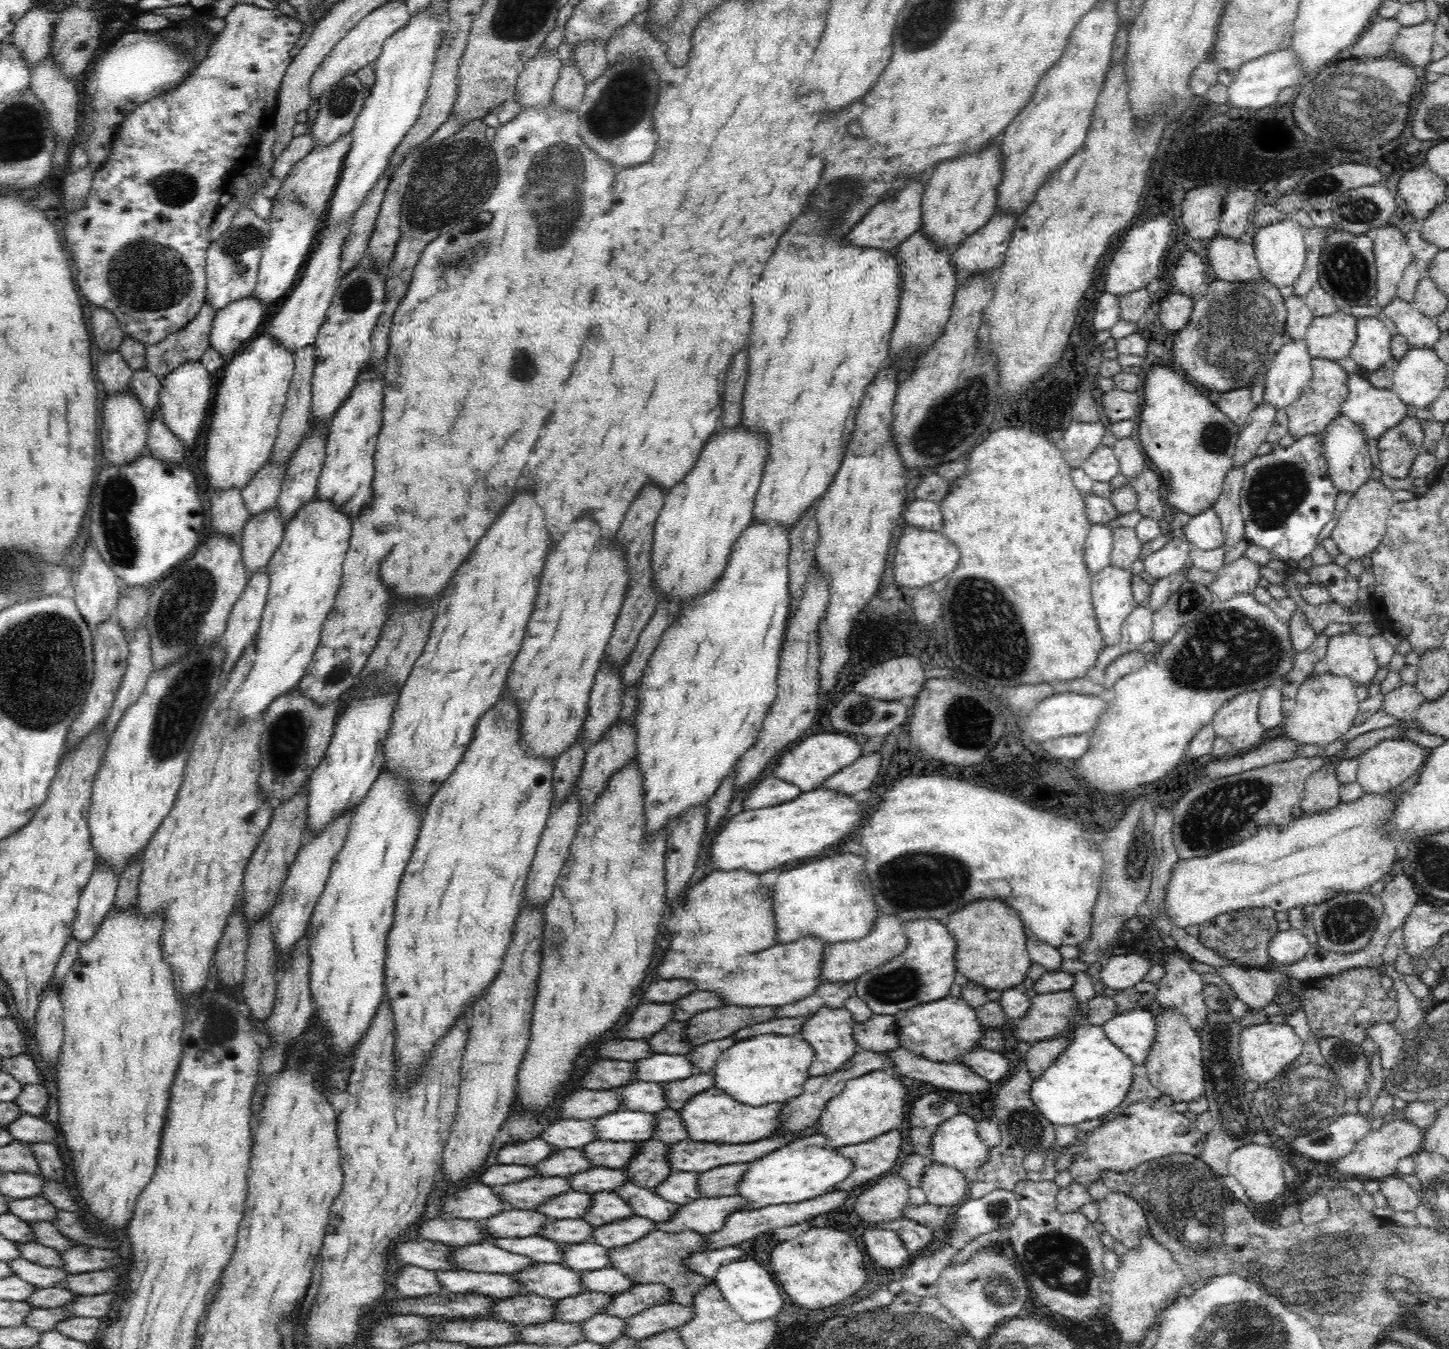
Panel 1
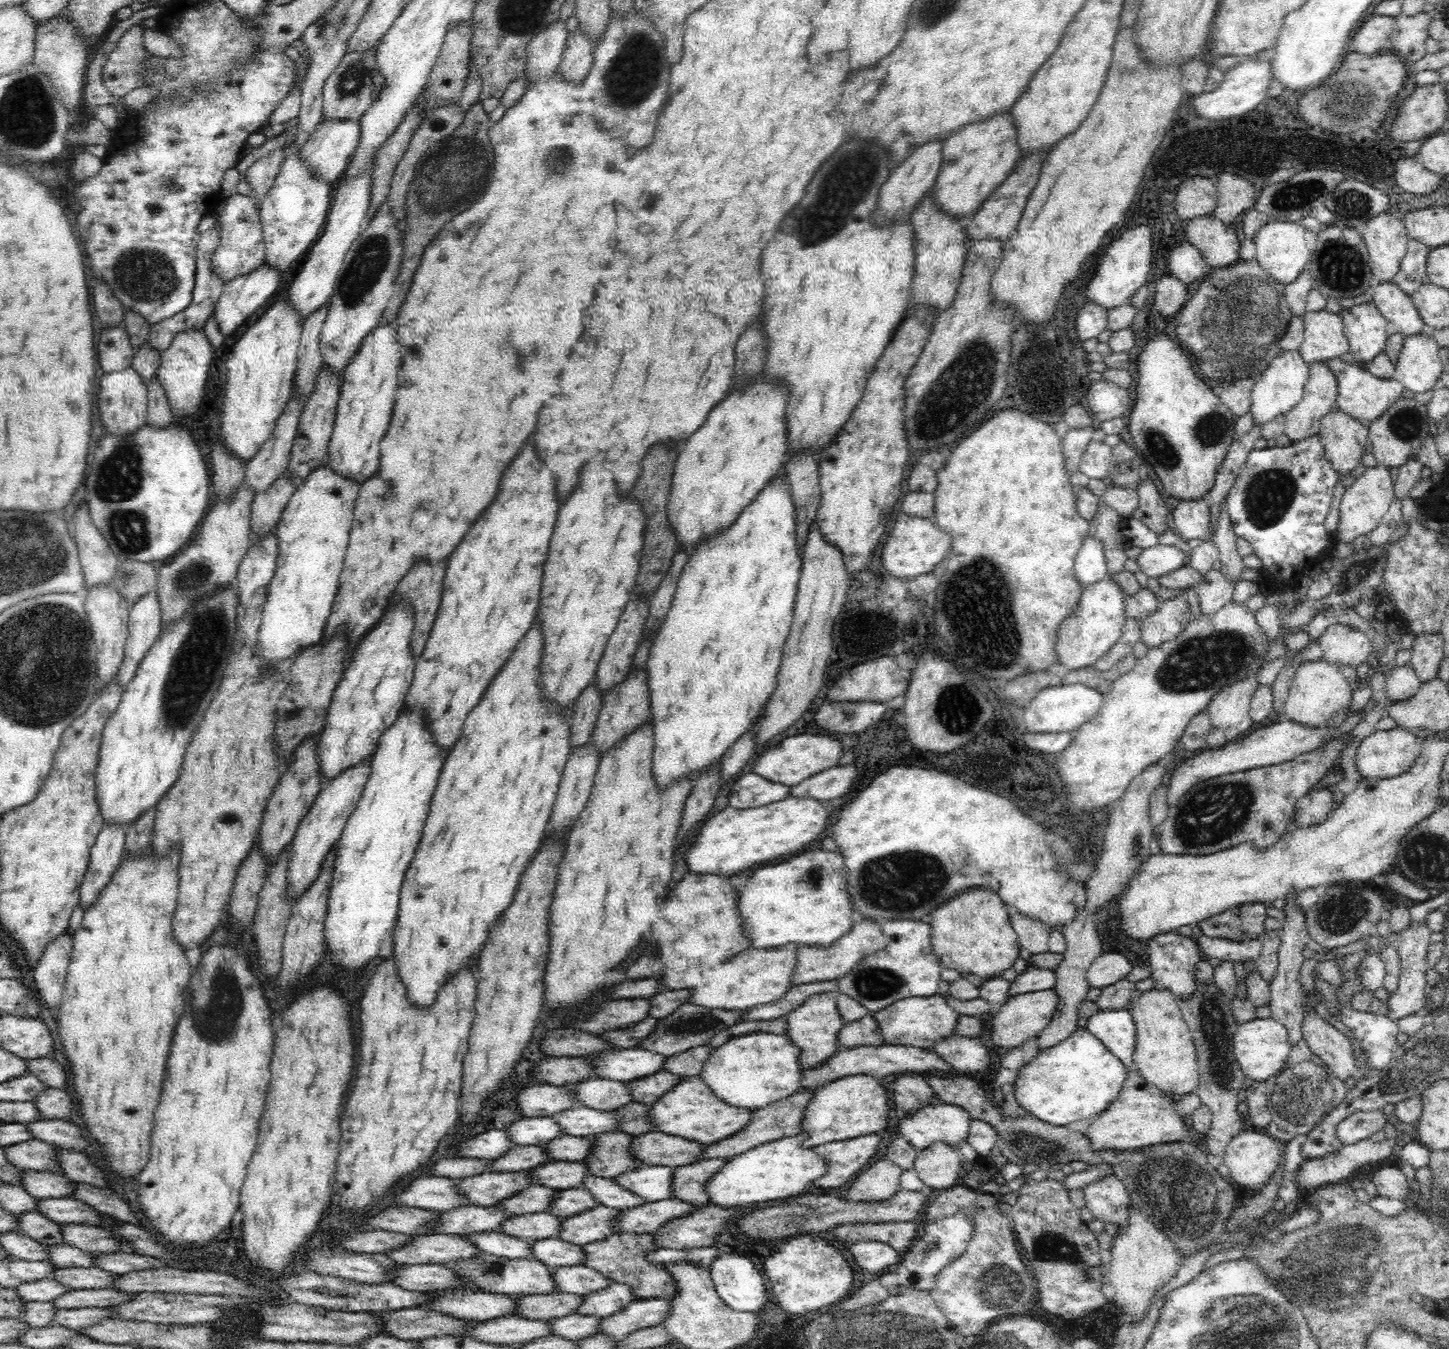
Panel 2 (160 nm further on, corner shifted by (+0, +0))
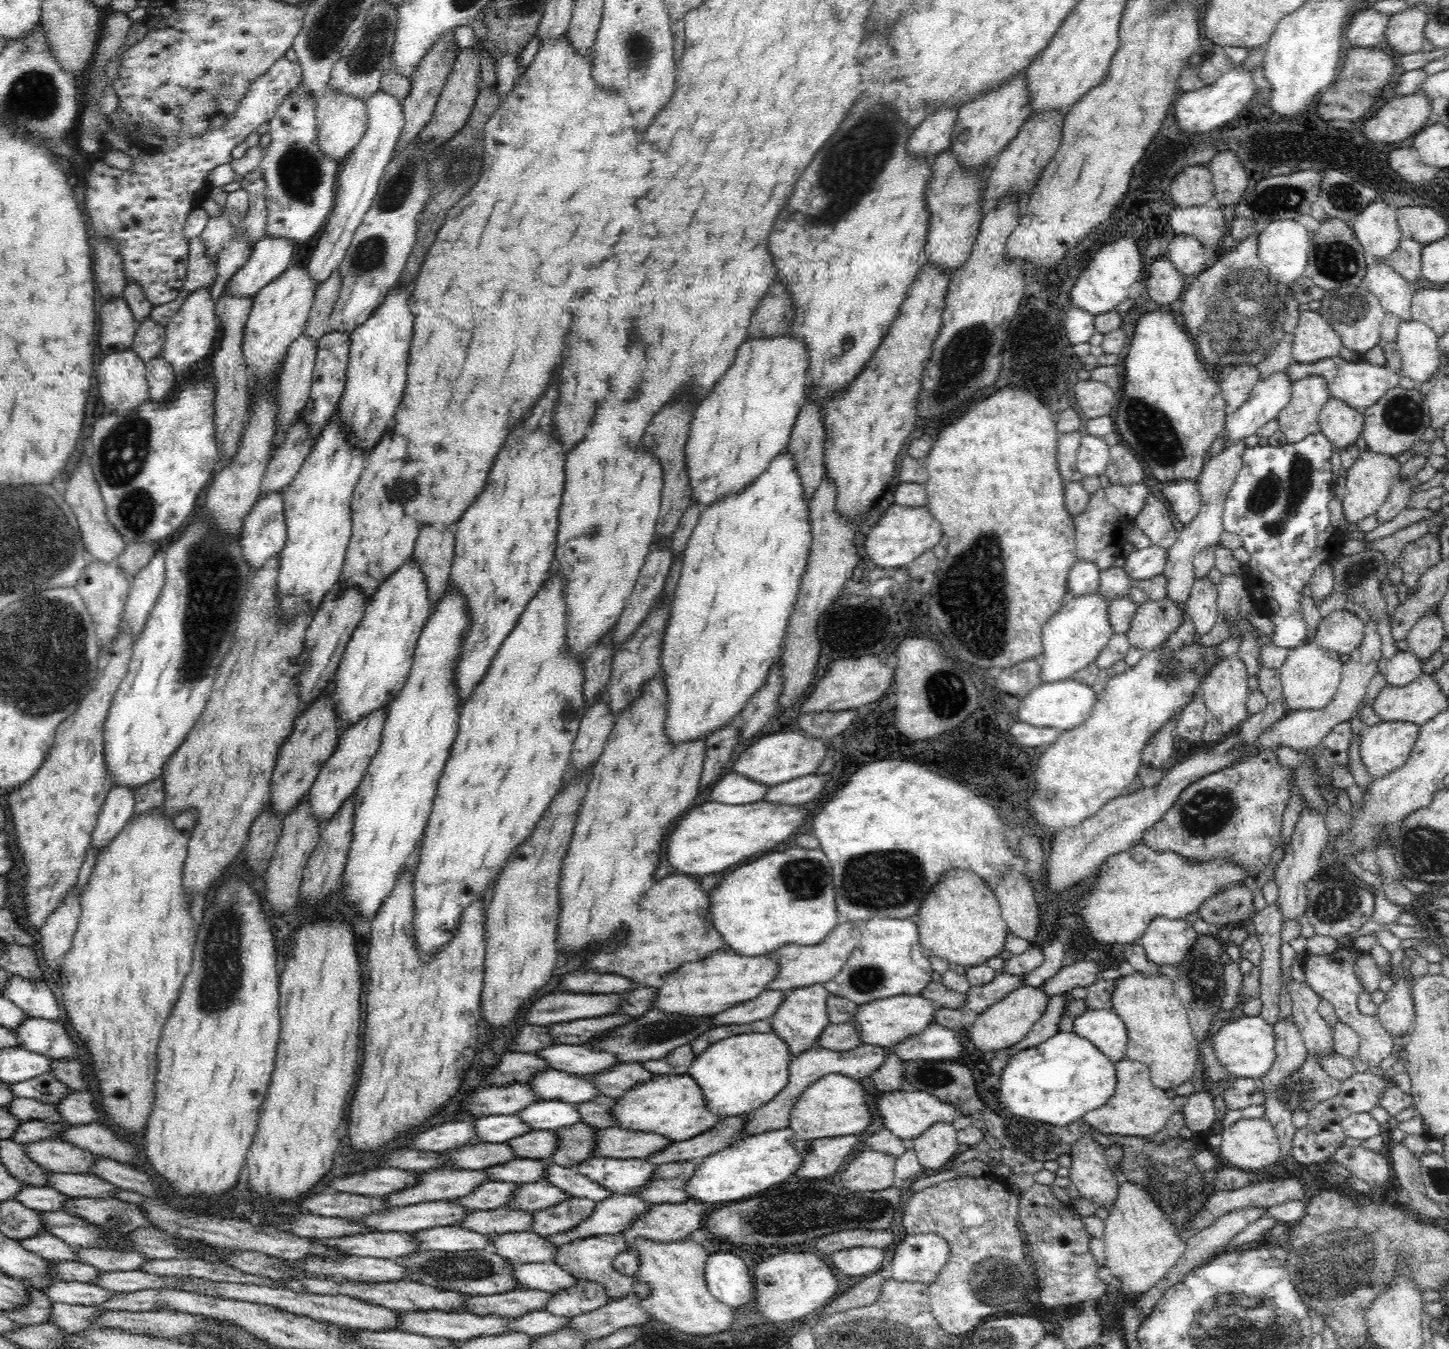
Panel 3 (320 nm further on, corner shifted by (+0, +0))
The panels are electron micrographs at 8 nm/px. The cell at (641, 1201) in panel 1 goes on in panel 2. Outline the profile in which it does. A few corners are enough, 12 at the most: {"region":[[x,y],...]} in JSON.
{"region":[[588,1175],[582,1186],[601,1205],[627,1209],[643,1205],[612,1178]]}

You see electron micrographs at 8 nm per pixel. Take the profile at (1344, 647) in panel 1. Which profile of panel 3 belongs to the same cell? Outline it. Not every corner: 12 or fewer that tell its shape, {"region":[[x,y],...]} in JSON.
{"region":[[1354,612],[1321,618],[1314,640],[1326,651],[1350,654],[1365,629]]}

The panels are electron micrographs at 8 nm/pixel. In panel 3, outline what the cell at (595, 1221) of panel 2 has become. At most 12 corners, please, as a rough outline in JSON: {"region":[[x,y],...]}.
{"region":[[566,1197],[531,1213],[530,1231],[544,1237],[568,1232],[596,1203]]}

